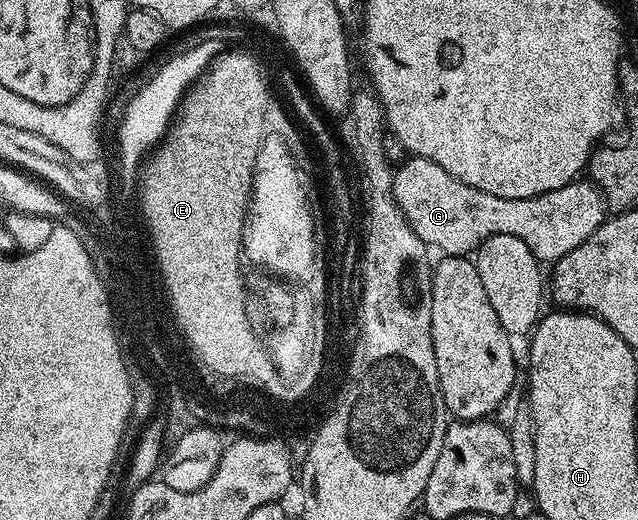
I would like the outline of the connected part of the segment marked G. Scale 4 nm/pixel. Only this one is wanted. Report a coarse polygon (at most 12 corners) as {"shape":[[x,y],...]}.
{"shape":[[424,157],[395,169],[403,220],[440,254],[513,235],[540,263],[581,247],[609,216],[576,179],[501,199]]}

